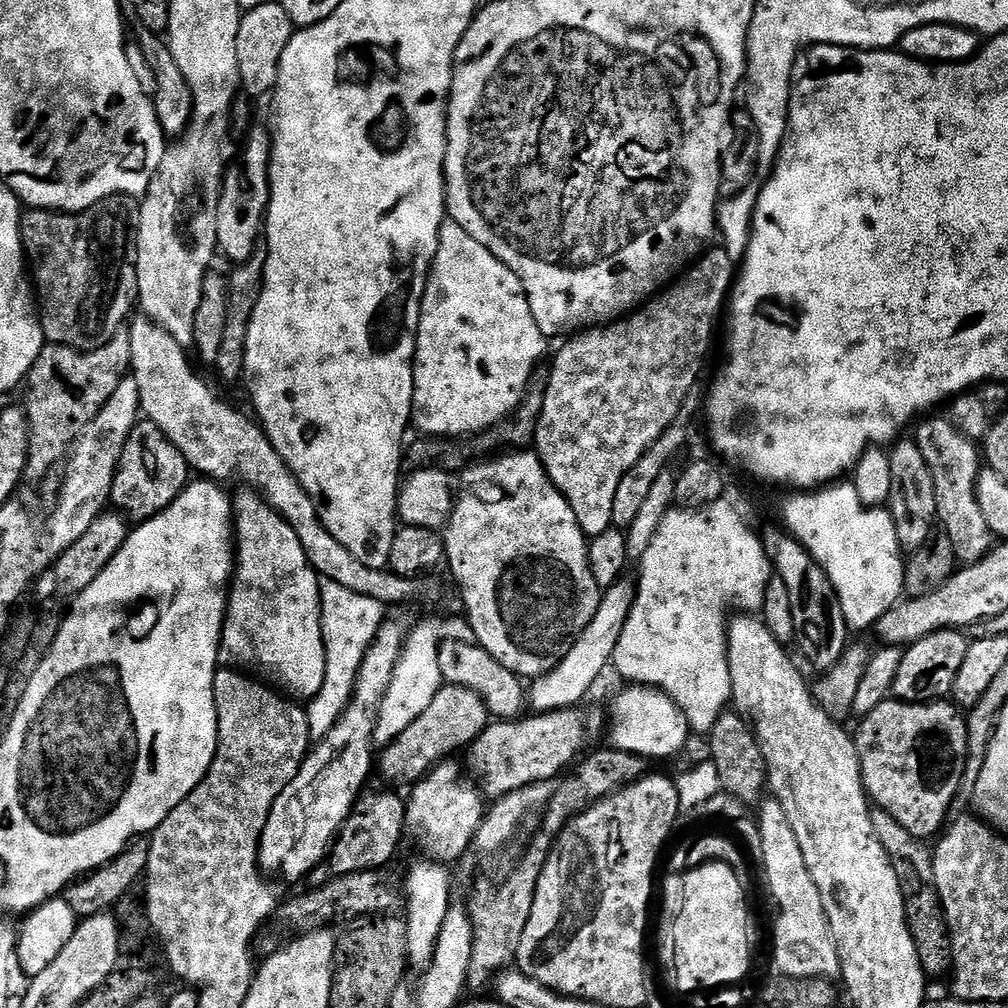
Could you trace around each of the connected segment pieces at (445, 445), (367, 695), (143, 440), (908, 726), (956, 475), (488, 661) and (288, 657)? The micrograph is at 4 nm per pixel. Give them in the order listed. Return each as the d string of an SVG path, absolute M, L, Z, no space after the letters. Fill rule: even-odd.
M536 367L532 372L532 380L528 383L528 391L524 393L520 405L512 411L511 416L488 429L487 432L477 432L467 438L449 438L447 436L421 435L412 445L409 443L403 449L402 460L409 473L420 472L433 466L448 466L444 464L460 464L471 466L477 462L491 460L501 454L522 452L531 449L536 442L536 431L542 414L542 406L546 402L549 369Z
M385 619L358 670L356 689L352 691L347 710L340 715L330 734L319 737L318 743L302 762L298 774L294 774L294 782L290 782L290 786L278 794L270 810L270 818L266 818L266 826L260 835L261 872L280 872L284 880L300 880L327 861L332 845L340 834L340 827L356 807L368 775L371 772L373 775L372 735L382 698L386 698L386 690L390 690L405 639L406 627L403 622Z
M144 418L132 427L124 443L112 483L111 503L115 511L129 521L143 522L166 510L189 483L190 469L186 458L182 458L180 451L168 441L162 430L158 430L154 421Z
M889 698L870 710L870 714L863 717L859 724L860 729L854 732L854 739L860 759L860 777L864 780L864 790L871 803L886 810L890 818L897 820L918 839L927 841L928 836L935 837L945 827L953 811L952 802L968 757L968 721L961 709L952 702L906 704L902 700Z
M932 418L921 419L915 425L914 439L934 478L934 494L938 498L936 519L943 535L948 536L957 561L964 566L977 564L994 547L992 531L986 526L986 518L976 498L976 480L982 467L981 449L957 431L951 420L928 419Z
M446 640L438 650L438 666L442 670L444 684L466 686L474 690L497 721L515 720L526 712L526 684L516 673L506 670L485 648L467 640Z
M240 491L244 492L232 500L234 579L220 635L220 664L259 674L273 689L307 702L322 690L326 678L320 621L321 577L310 566L294 526L287 524L259 492Z

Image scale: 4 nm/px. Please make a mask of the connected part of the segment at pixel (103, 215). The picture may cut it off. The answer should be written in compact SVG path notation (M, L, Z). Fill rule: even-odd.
M111 196L105 200L98 201L94 206L90 206L81 212L61 214L55 210L33 208L25 211L23 215L21 215L20 237L24 243L24 254L27 263L30 265L30 280L34 285L34 296L38 301L40 325L44 331L44 339L47 343L61 344L67 348L74 348L78 352L93 352L102 346L106 346L106 342L110 342L110 338L114 338L114 334L118 334L125 327L126 321L133 315L134 305L138 300L136 294L136 291L138 290L138 270L136 269L136 230L139 226L140 205L137 197L134 196Z

